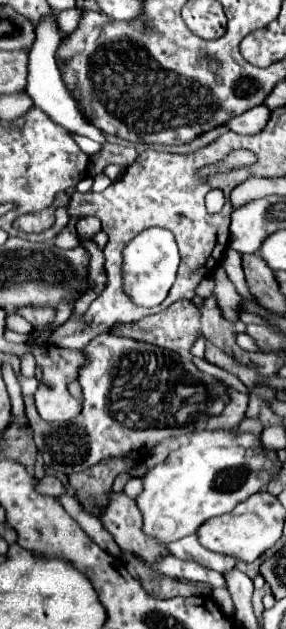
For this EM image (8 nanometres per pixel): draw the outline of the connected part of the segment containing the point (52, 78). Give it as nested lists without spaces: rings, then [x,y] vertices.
[[[43,18],[39,24],[37,24],[37,40],[33,44],[33,50],[29,54],[29,84],[27,84],[27,94],[31,96],[33,100],[33,106],[39,108],[41,112],[49,114],[53,118],[55,124],[61,124],[65,130],[71,130],[73,134],[81,134],[81,136],[87,136],[99,144],[108,143],[107,139],[97,128],[93,128],[93,124],[85,122],[83,114],[77,110],[77,104],[73,100],[73,96],[65,90],[65,84],[61,80],[61,74],[59,74],[59,68],[55,64],[55,50],[61,42],[61,34],[57,30],[57,24],[53,22],[53,18]]]

